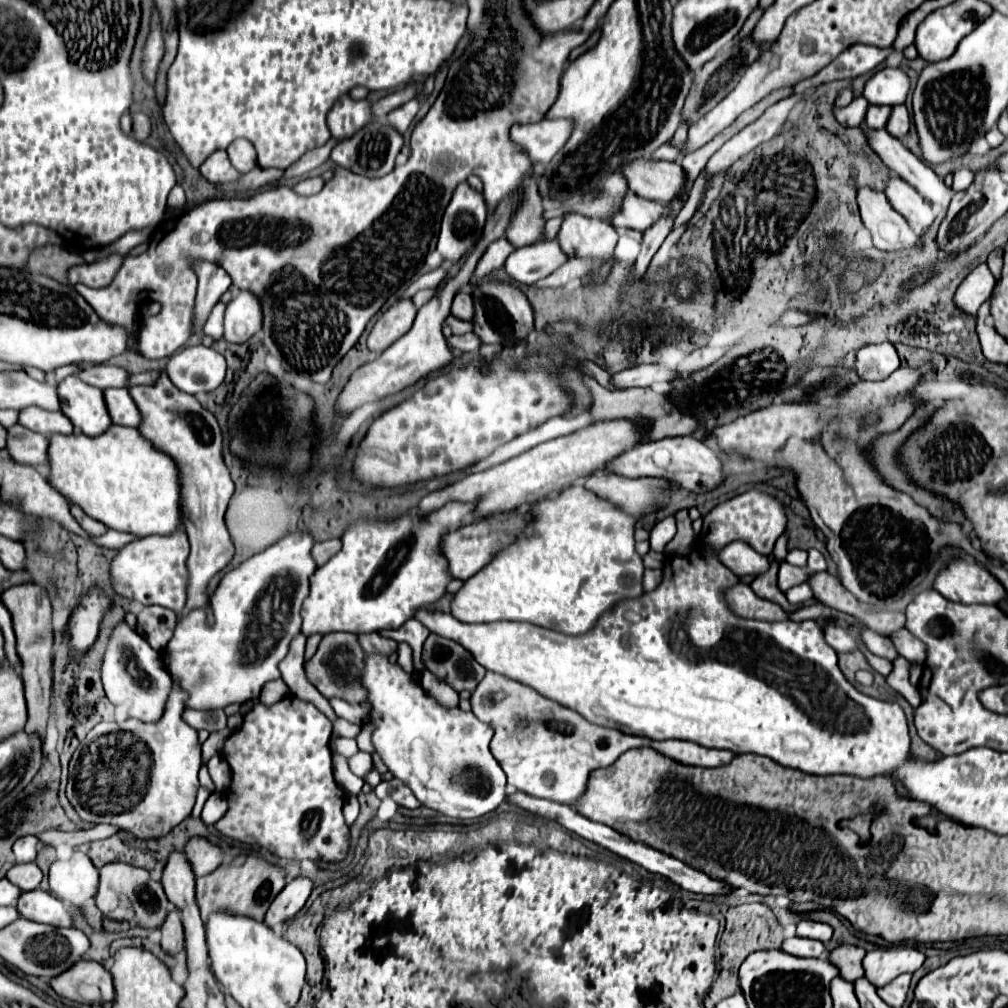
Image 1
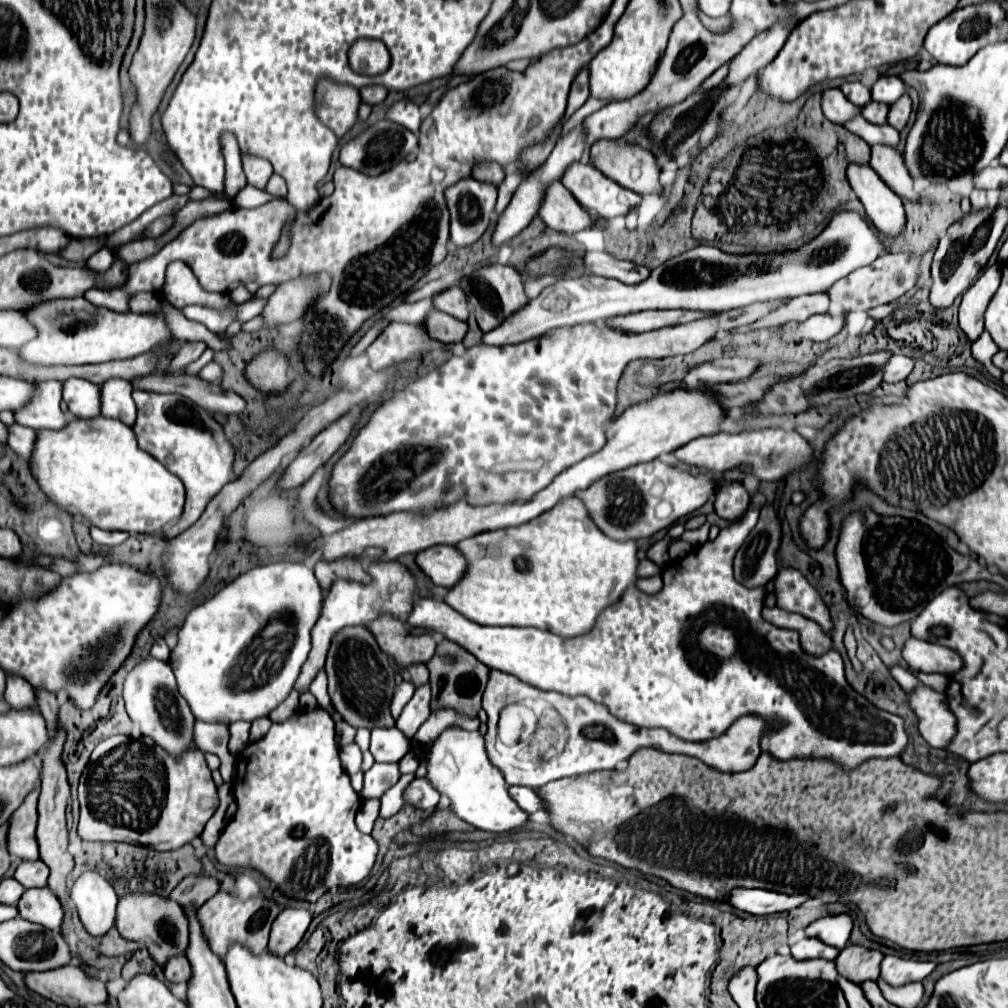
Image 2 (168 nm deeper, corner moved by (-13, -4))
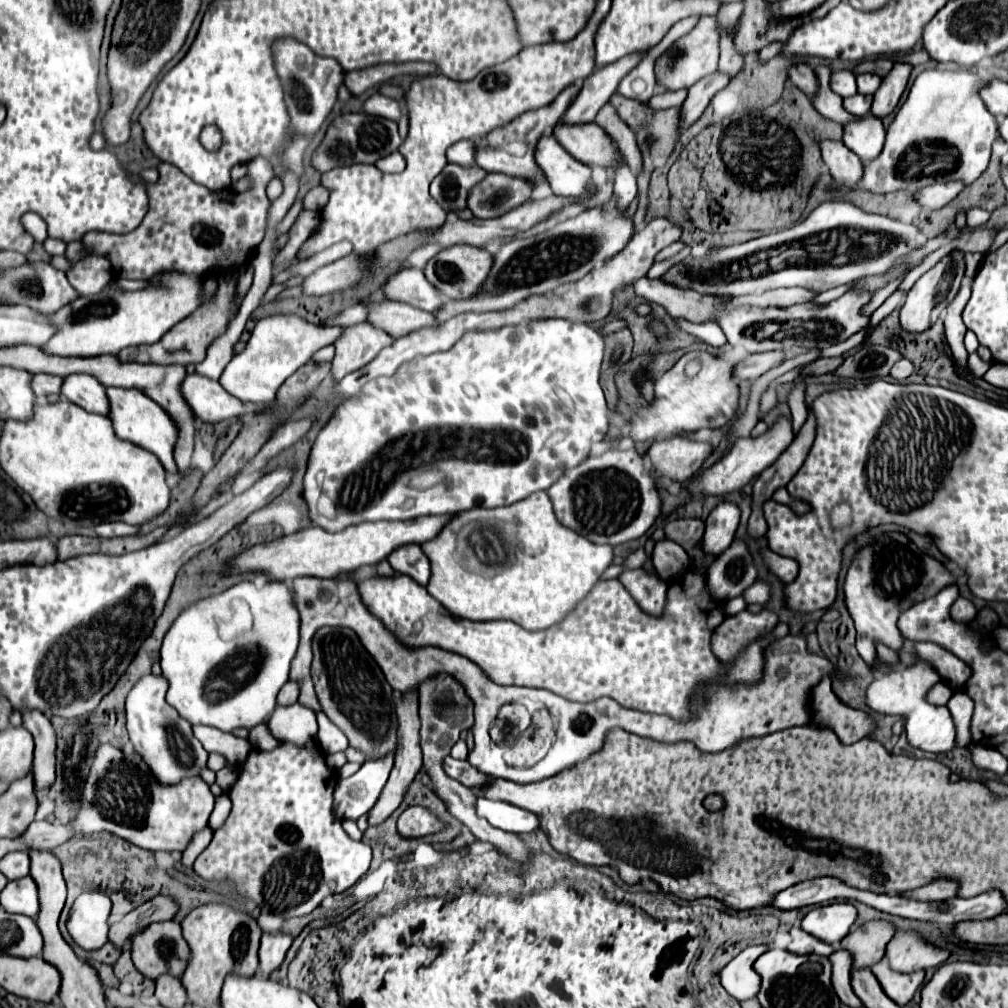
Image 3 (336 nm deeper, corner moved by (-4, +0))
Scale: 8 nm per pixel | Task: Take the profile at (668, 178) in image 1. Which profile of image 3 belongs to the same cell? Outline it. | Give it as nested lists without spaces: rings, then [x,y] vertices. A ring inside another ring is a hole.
[[[595,122],[579,126],[557,124],[555,138],[575,160],[583,164],[595,164],[601,168],[615,170],[623,160],[621,150],[613,144],[609,134]]]

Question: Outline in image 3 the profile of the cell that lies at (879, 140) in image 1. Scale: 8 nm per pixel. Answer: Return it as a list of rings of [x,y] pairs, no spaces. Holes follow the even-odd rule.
[[[817,68],[815,72],[817,72],[819,84],[821,84],[817,96],[813,98],[815,110],[817,110],[821,116],[825,116],[825,118],[829,118],[829,120],[833,120],[833,122],[839,122],[839,124],[843,124],[843,126],[849,124],[849,122],[853,122],[853,120],[859,120],[859,116],[853,116],[853,114],[845,112],[845,108],[843,108],[843,98],[829,90],[829,76],[831,76],[829,68]]]

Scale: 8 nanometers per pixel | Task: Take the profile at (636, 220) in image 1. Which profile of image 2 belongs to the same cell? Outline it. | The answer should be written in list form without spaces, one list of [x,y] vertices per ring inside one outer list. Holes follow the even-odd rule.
[[[584,162],[570,164],[570,168],[566,168],[566,172],[562,174],[560,182],[572,192],[582,208],[606,220],[626,216],[630,208],[640,204],[638,194],[622,188],[614,180],[606,178],[600,170]]]

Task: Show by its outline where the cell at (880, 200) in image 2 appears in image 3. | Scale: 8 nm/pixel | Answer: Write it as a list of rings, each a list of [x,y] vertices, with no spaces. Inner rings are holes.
[[[825,140],[821,144],[821,154],[823,154],[823,162],[827,164],[835,182],[855,186],[861,180],[863,162],[849,148],[845,148],[843,142]]]

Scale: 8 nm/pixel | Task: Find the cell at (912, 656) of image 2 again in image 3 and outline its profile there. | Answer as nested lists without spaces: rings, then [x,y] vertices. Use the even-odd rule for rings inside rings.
[[[915,642],[913,654],[915,658],[931,664],[931,668],[935,668],[937,674],[951,686],[963,686],[971,674],[969,666],[963,660],[959,660],[957,656],[953,656],[949,650],[941,648],[939,644]]]

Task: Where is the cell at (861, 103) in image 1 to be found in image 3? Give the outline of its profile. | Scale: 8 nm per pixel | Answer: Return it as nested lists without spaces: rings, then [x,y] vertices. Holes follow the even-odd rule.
[[[805,64],[791,68],[791,70],[789,70],[789,76],[791,76],[791,80],[793,80],[809,98],[813,98],[813,96],[819,92],[817,74],[815,74],[811,68],[807,68]]]

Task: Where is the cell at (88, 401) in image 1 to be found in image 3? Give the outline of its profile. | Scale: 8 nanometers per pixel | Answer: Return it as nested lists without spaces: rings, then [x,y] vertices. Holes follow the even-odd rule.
[[[53,374],[33,376],[33,390],[37,398],[45,398],[49,394],[61,394],[61,384],[63,384],[61,376],[53,376]]]

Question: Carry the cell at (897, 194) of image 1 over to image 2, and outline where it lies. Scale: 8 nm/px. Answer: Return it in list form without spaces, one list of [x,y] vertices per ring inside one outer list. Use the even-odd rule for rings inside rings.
[[[870,146],[870,166],[878,172],[878,176],[902,198],[918,200],[918,192],[912,186],[912,178],[902,164],[902,154],[894,146]]]

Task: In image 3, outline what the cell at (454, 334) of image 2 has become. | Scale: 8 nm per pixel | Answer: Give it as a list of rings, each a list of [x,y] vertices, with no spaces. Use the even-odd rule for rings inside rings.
[[[369,300],[369,302],[371,302],[371,312],[367,322],[375,324],[377,328],[383,328],[393,338],[401,338],[407,336],[409,332],[441,324],[431,312],[413,308],[405,302],[395,302],[395,300],[383,300],[383,302]]]

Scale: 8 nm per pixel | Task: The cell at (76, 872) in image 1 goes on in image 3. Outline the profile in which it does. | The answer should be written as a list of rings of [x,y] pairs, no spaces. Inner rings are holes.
[[[83,892],[77,896],[69,920],[67,930],[73,940],[85,950],[97,950],[107,942],[107,918],[111,912],[111,900],[103,892]]]

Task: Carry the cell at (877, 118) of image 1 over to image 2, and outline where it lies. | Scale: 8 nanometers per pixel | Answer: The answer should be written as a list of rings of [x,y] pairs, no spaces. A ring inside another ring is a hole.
[[[868,102],[862,108],[862,116],[872,124],[884,124],[886,114],[888,114],[888,106],[884,102]]]

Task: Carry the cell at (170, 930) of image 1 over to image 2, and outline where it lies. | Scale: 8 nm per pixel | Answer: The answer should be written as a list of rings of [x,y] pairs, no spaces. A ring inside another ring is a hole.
[[[178,956],[178,958],[170,960],[170,964],[166,964],[166,968],[164,968],[164,976],[168,982],[188,984],[188,980],[192,978],[192,968],[190,968],[190,962],[186,960],[186,956]]]

